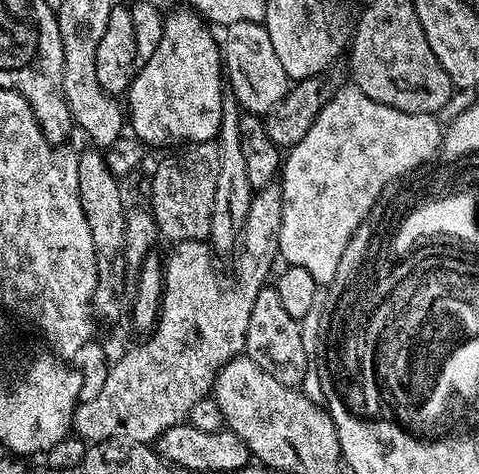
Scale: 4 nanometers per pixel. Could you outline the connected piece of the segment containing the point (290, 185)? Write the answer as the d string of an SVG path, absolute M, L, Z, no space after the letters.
M353 84L339 85L324 108L320 108L312 128L304 132L304 140L293 146L281 163L284 216L280 220L279 255L283 259L286 257L289 265L305 268L312 280L328 284L336 276L336 264L340 264L348 240L352 240L356 228L371 217L370 209L377 204L378 197L390 185L393 187L399 180L433 163L437 159L434 157L439 157L444 126L438 120L432 114L409 114L388 108L388 104L376 104L376 100L364 96L364 92Z

